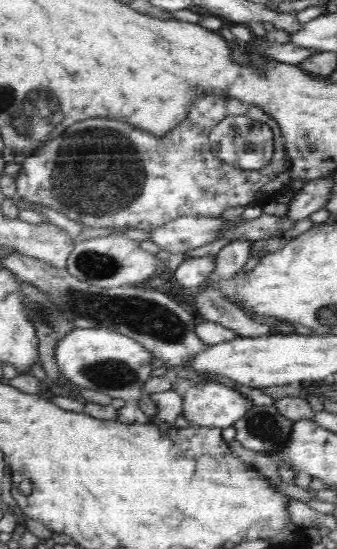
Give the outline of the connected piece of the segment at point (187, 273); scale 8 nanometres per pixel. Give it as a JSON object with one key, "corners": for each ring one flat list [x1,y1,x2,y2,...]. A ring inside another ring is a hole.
{"corners":[[219,252,216,255,204,255,204,257,183,260,173,275,184,287,194,287,194,285,205,283,214,276,218,254]]}

